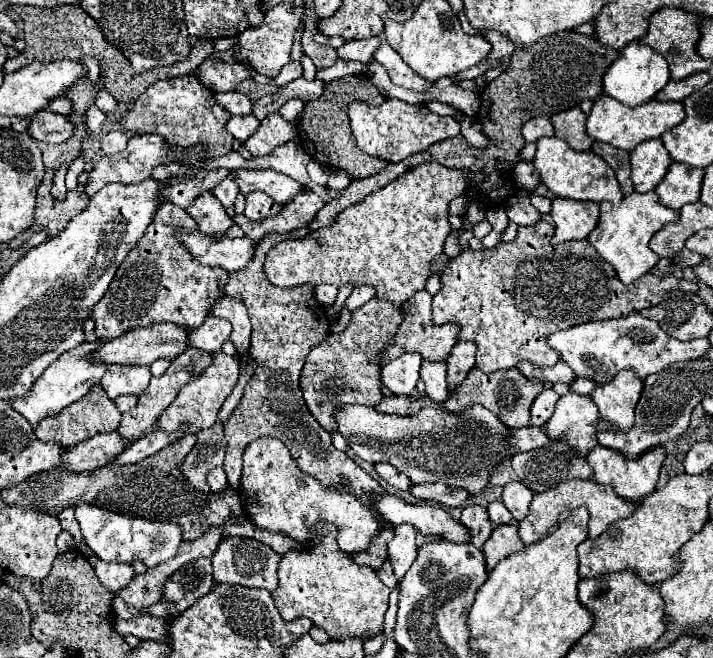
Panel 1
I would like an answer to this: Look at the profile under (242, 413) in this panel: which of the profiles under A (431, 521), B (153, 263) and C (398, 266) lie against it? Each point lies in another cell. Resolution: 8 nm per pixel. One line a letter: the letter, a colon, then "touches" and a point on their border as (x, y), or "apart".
A: touches (374, 506)
B: touches (226, 283)
C: touches (266, 256)

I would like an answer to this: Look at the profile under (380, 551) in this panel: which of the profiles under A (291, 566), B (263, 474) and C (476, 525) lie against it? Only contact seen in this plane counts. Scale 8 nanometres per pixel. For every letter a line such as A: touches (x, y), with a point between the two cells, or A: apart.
A: touches (362, 565)
B: touches (369, 543)
C: apart

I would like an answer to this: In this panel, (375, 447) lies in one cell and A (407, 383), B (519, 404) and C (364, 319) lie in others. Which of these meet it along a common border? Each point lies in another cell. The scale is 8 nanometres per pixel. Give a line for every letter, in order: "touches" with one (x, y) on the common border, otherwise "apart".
A: apart
B: touches (480, 405)
C: touches (346, 404)

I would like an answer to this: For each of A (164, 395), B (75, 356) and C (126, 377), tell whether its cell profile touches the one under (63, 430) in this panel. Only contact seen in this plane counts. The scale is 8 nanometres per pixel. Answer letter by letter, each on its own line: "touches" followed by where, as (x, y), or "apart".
A: touches (120, 420)
B: touches (66, 407)
C: touches (106, 392)

